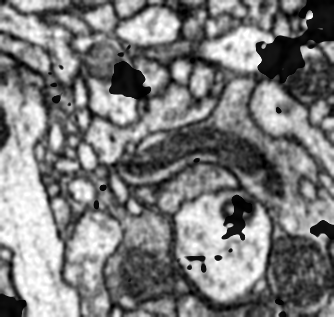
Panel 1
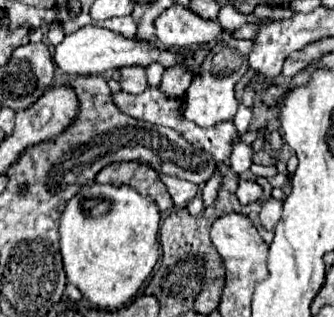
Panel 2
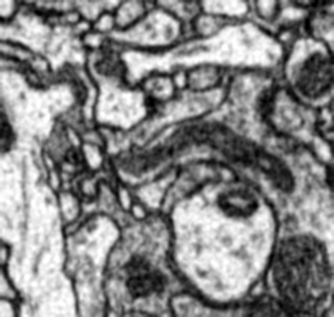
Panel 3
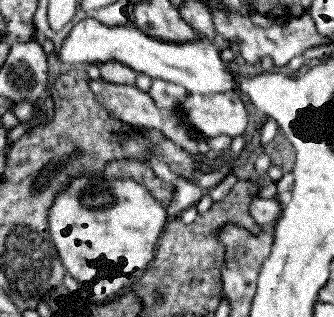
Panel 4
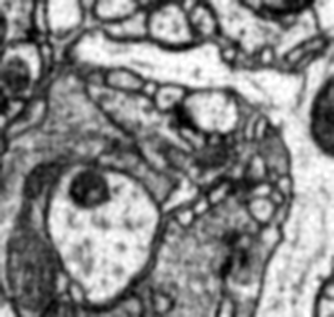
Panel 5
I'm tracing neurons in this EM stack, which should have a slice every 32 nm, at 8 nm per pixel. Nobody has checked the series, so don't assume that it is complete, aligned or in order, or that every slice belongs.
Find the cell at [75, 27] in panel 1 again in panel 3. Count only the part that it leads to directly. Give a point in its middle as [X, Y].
[158, 30]

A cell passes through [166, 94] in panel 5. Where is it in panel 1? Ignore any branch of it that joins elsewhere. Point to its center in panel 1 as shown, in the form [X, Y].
[149, 74]

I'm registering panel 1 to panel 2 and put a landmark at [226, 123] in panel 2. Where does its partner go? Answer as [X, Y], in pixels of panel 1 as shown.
[99, 123]

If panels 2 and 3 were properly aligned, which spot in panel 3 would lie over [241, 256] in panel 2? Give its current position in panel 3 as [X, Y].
[89, 253]

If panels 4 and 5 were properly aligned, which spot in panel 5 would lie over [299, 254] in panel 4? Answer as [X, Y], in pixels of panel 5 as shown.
[303, 251]

